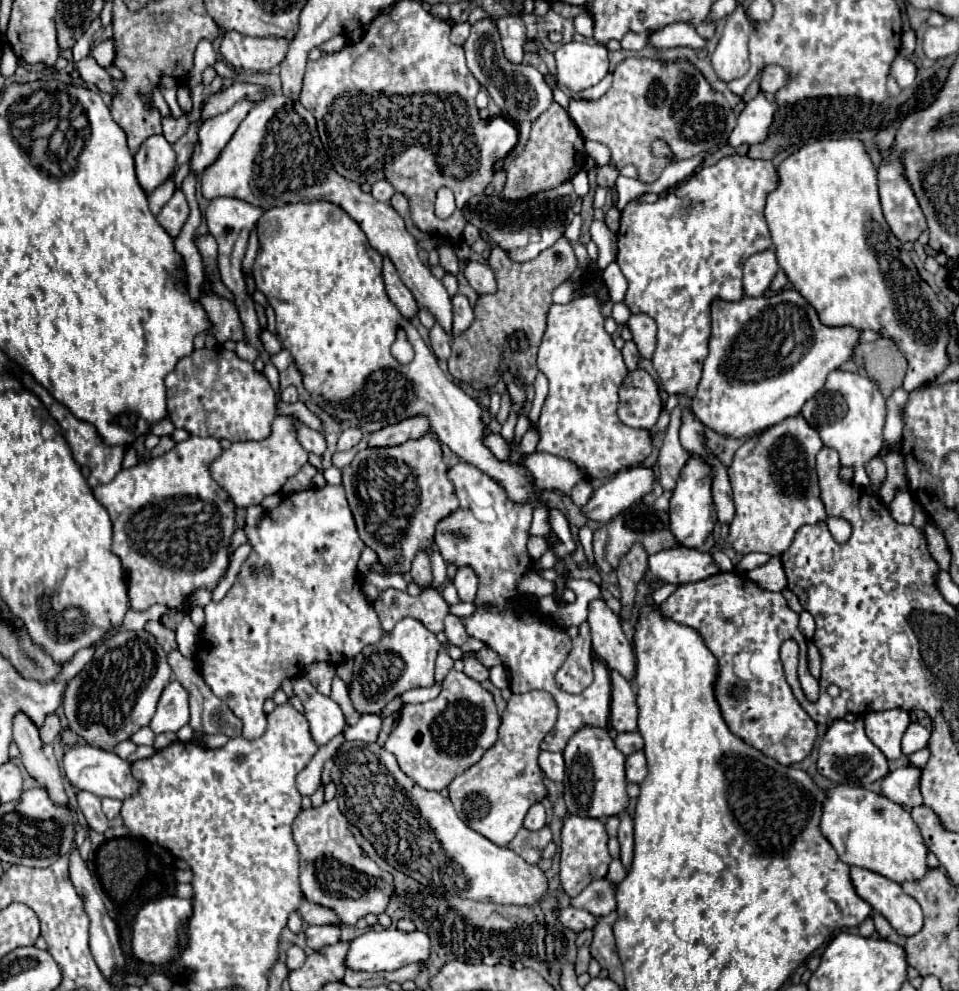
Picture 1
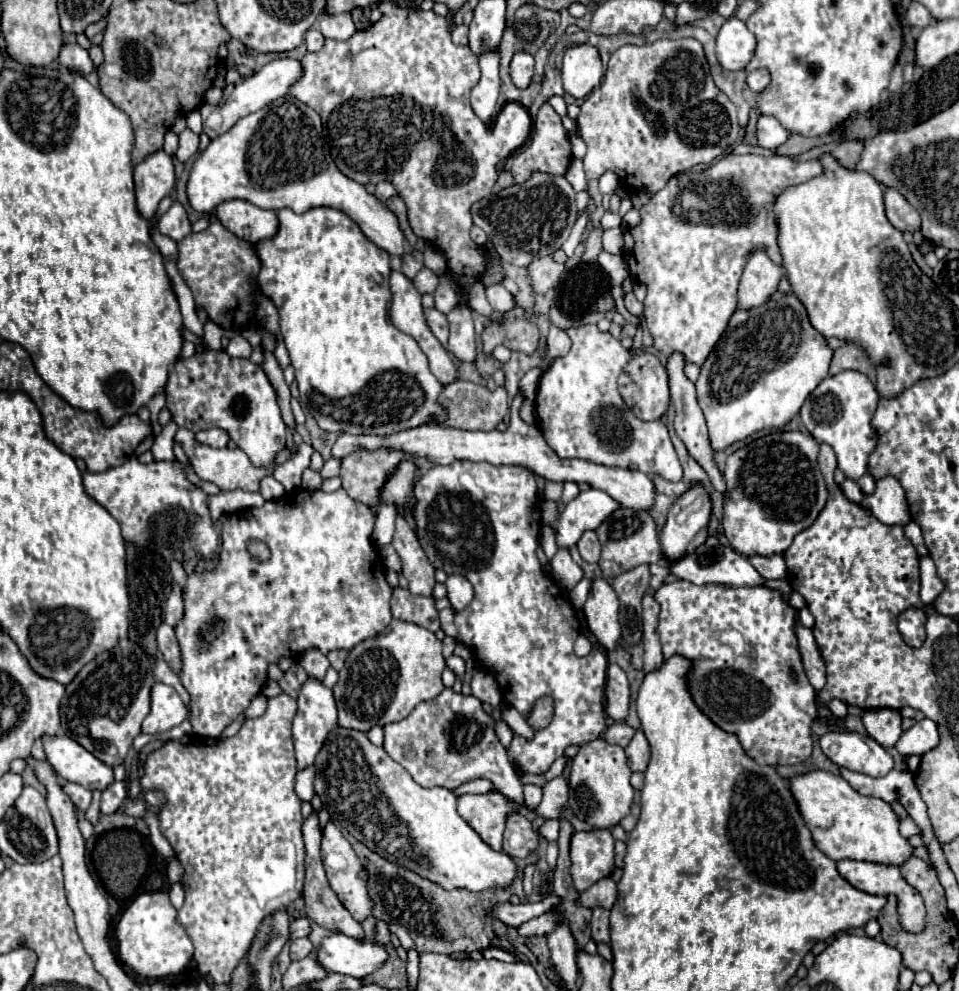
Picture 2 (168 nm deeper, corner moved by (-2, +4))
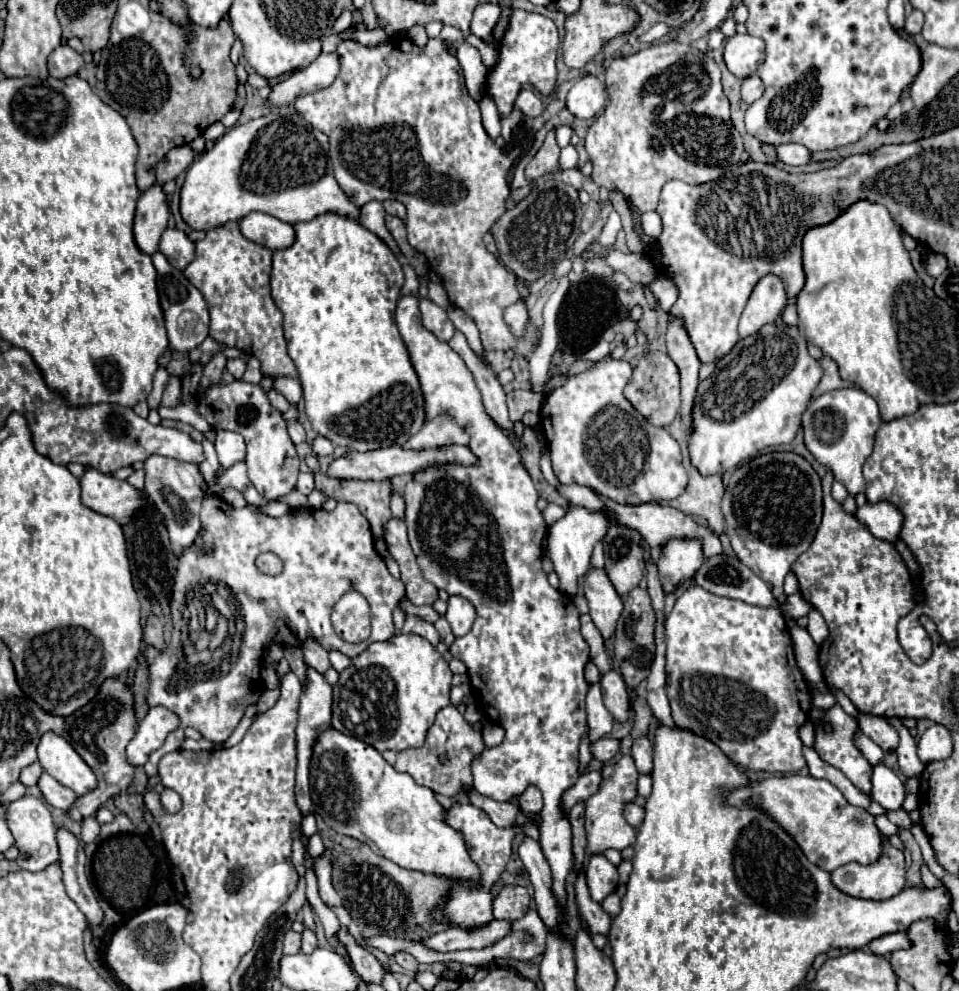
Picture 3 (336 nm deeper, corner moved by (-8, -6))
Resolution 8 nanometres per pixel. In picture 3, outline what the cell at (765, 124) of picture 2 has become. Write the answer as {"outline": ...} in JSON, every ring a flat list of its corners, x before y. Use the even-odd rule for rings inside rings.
{"outline":[[797,143,779,145,777,155,783,163,789,163,789,165,807,165,811,161,811,151,803,145,797,145]]}

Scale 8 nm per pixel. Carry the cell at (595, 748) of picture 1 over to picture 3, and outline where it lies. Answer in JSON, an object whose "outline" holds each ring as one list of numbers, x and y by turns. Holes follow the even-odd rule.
{"outline":[[623,755,615,765,603,767,603,783,599,793,585,801,585,831,587,831,587,855,599,855,605,849,623,851,635,843,635,829,623,817,623,805,633,801,637,795,637,767,631,755]]}

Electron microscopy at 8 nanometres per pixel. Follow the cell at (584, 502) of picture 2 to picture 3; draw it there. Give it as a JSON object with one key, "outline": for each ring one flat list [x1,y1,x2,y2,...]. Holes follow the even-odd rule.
{"outline":[[569,507,567,513,547,529,547,535,543,539,543,551,545,551,545,557,551,559,553,563,553,571,559,577,559,591,563,595,573,597,577,593,577,581,587,573,591,565,589,559,591,559,593,547,597,541,605,537,607,529,609,525,607,521,603,521,603,517,599,517,599,513,587,513,587,509,575,509,575,507]]}

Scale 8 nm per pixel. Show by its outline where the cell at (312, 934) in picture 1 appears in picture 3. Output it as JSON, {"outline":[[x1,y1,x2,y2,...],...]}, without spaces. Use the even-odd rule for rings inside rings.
{"outline":[[287,931,283,937,283,953,293,955,299,953,299,949,301,949,301,935,295,931]]}

